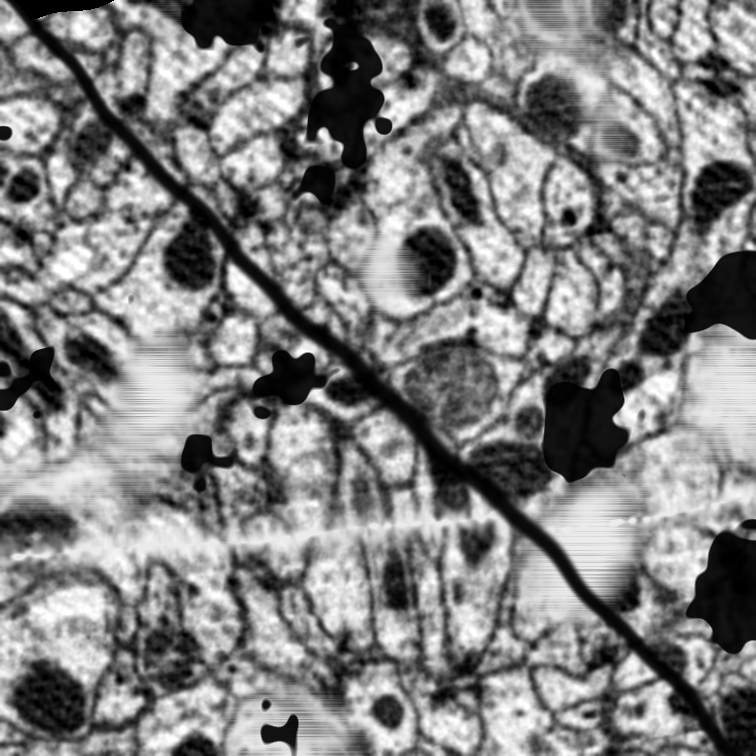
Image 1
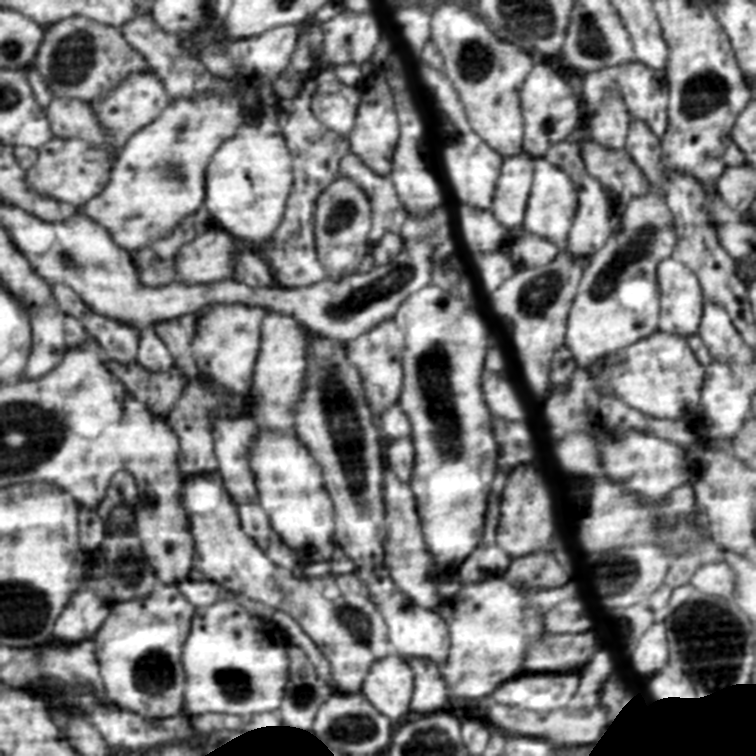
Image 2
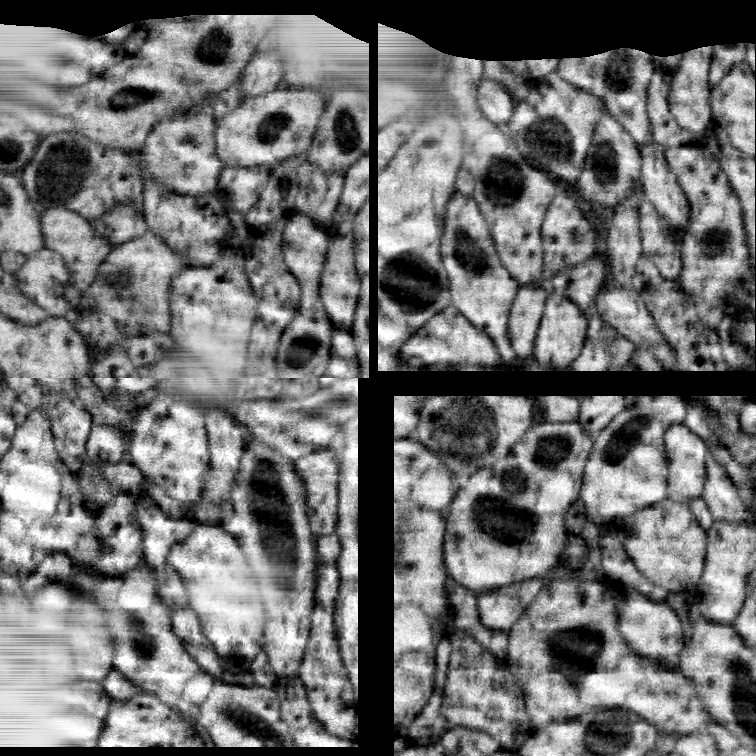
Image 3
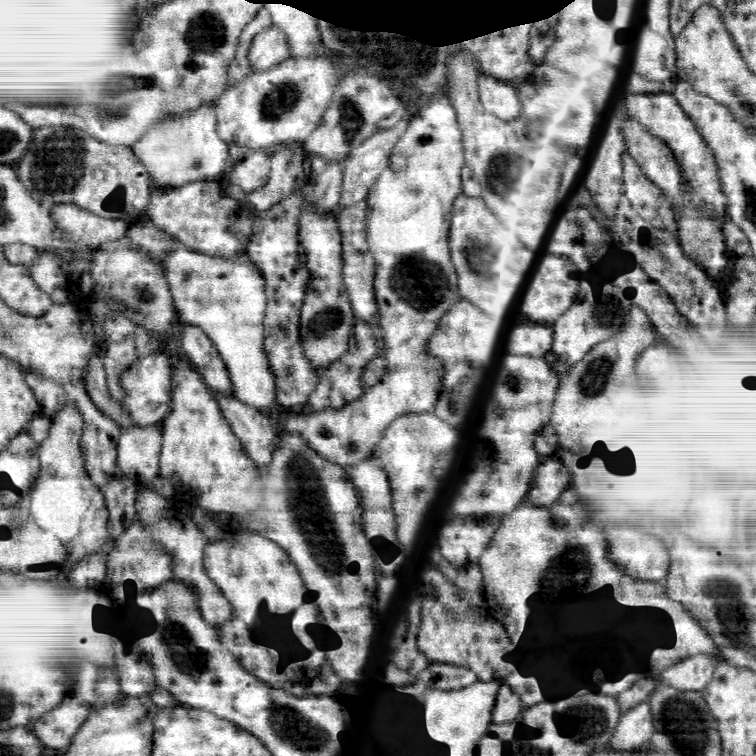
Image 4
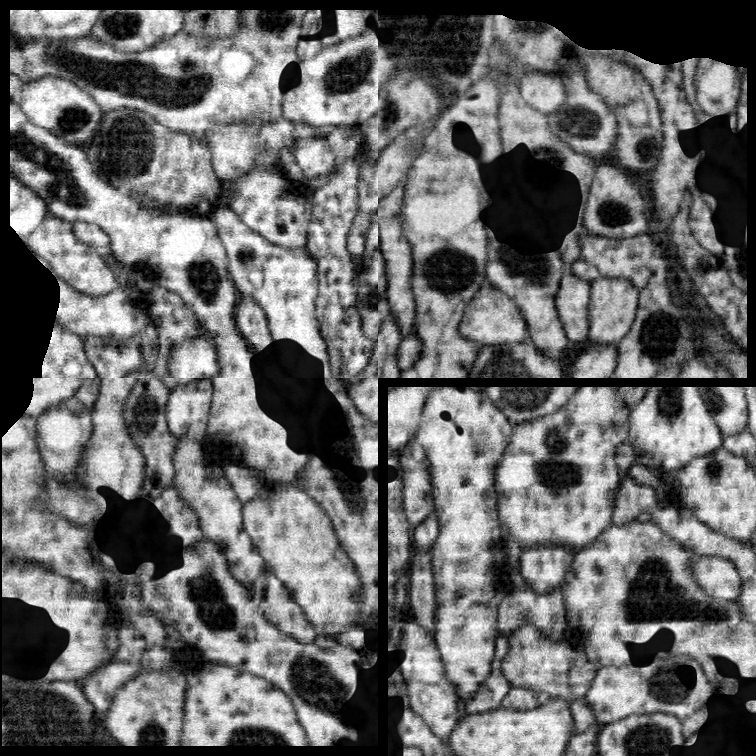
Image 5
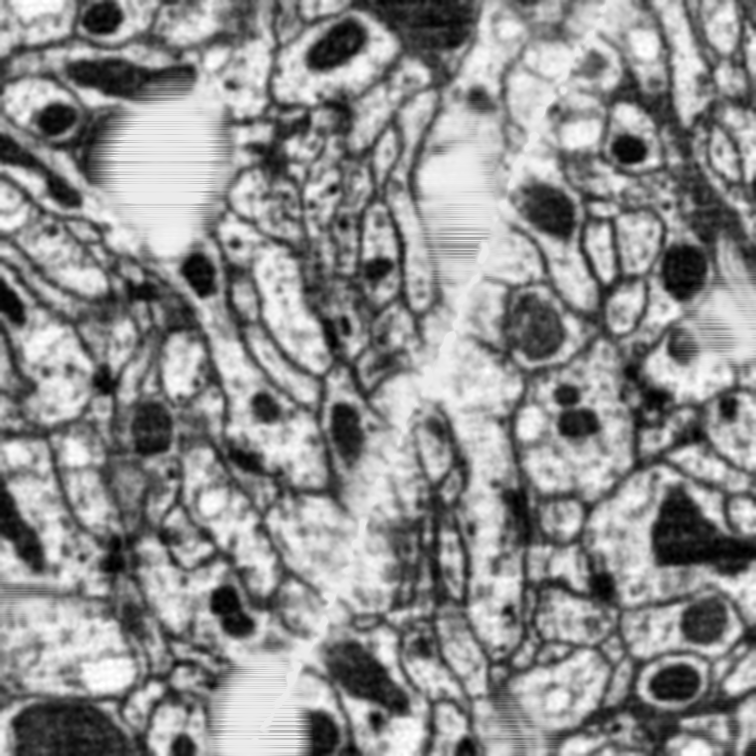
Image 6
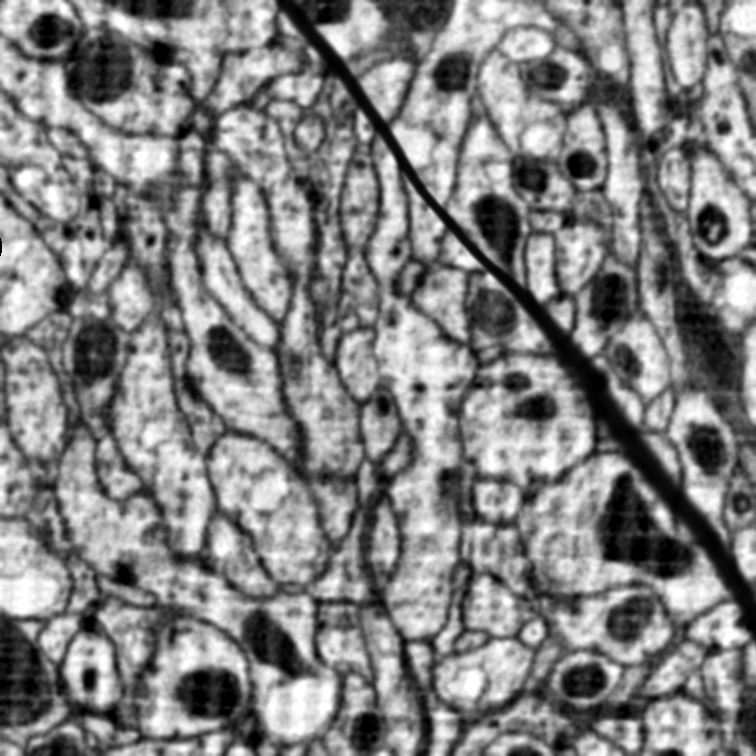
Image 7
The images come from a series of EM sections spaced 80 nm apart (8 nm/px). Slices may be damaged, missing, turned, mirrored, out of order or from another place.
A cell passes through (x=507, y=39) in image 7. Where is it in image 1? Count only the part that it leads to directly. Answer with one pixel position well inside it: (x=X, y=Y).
(x=471, y=61)

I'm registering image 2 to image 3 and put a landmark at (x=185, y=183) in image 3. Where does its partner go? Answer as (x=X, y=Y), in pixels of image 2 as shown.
(x=201, y=56)

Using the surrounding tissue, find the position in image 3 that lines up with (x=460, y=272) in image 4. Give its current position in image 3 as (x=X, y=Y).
(x=451, y=274)

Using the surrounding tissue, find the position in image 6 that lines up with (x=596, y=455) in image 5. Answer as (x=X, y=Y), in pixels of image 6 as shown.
(x=609, y=402)

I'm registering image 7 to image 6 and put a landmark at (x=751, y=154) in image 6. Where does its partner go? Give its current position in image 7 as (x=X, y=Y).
(x=698, y=187)

